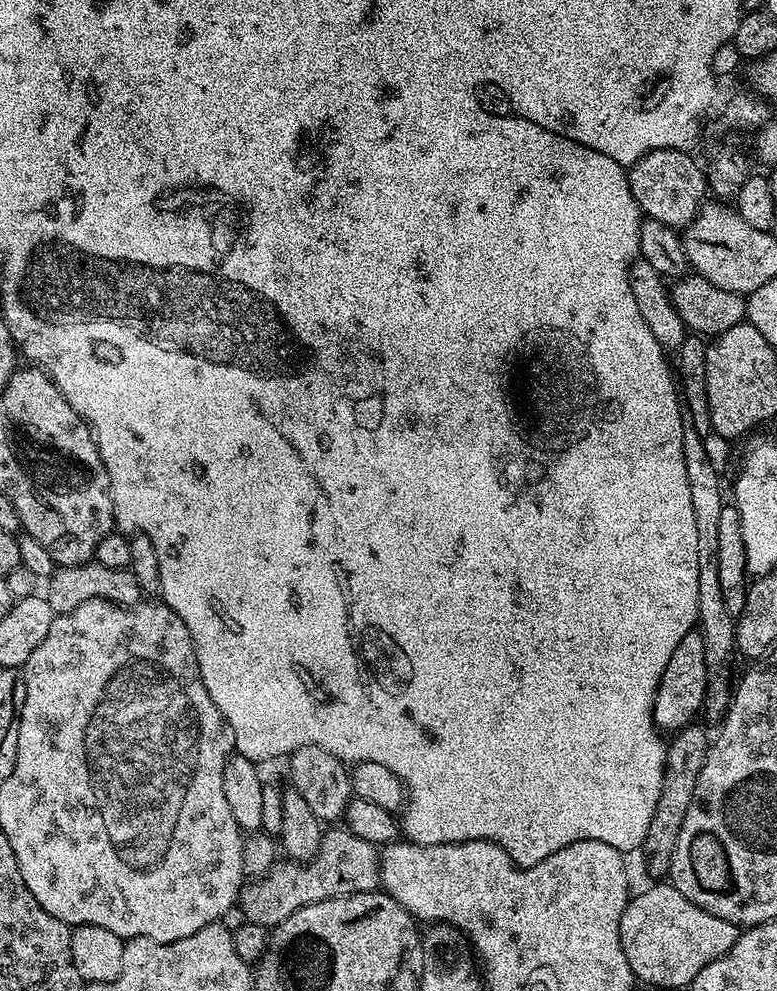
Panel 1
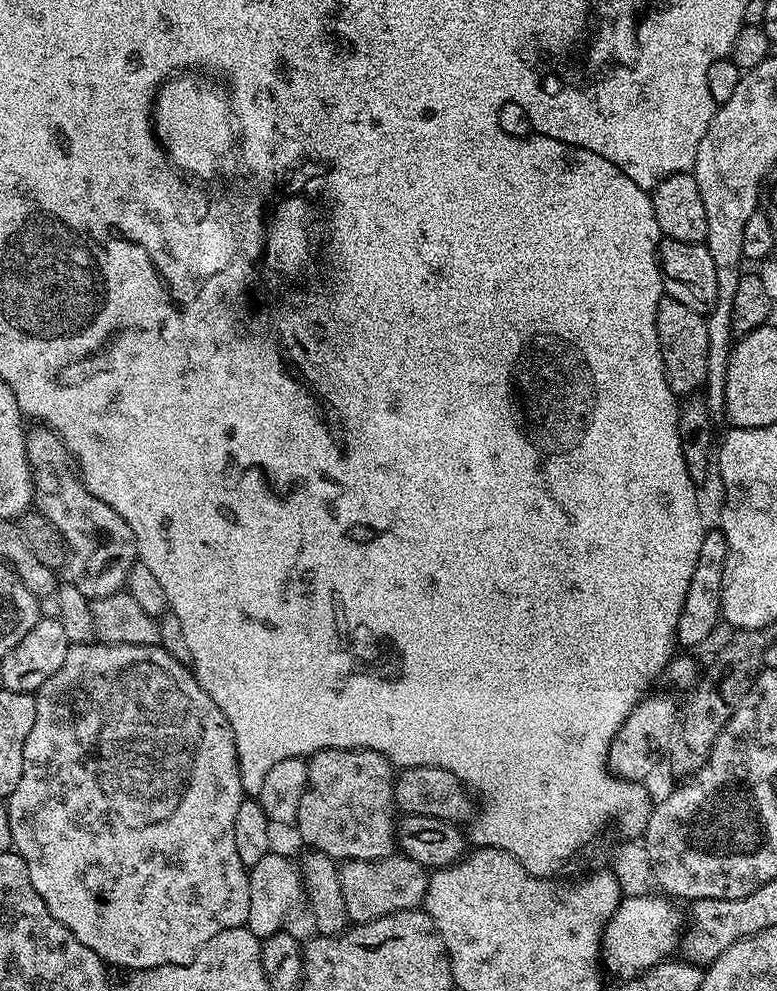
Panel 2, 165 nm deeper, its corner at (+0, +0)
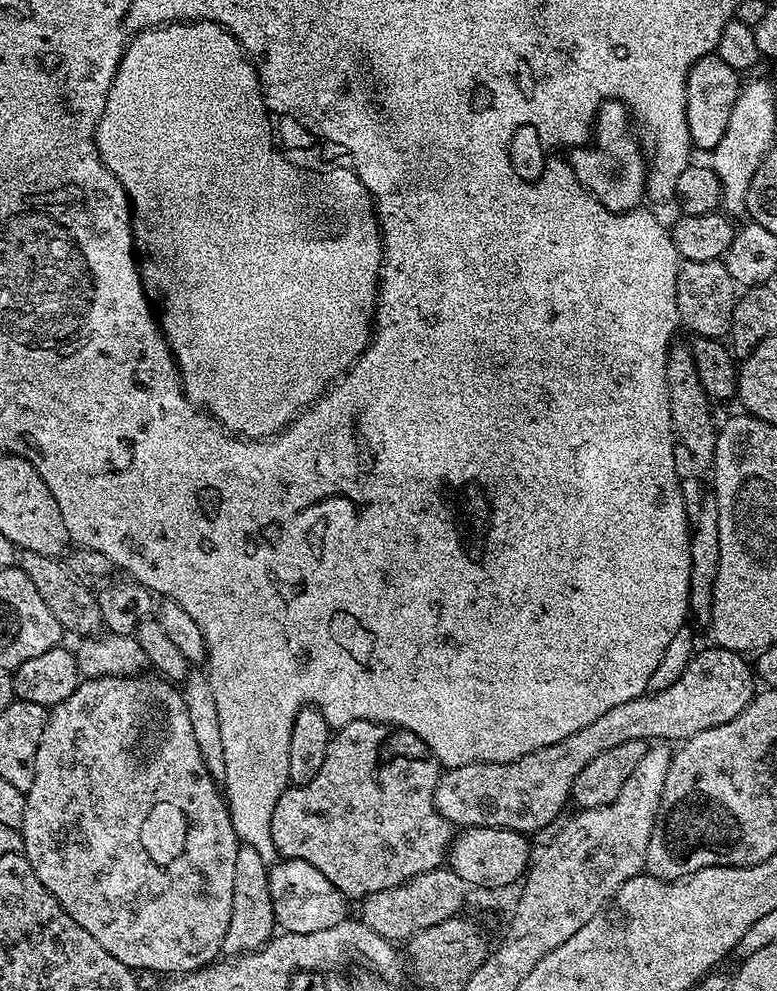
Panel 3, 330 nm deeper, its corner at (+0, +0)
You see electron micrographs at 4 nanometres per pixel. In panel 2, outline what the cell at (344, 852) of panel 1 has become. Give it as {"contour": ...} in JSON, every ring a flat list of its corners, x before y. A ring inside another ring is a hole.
{"contour":[[403,854,384,856,381,860,346,860,339,865,339,870,342,899,346,901,346,914,352,924,365,924,371,920,378,920,386,914,420,908,428,889,429,873,418,862]]}

